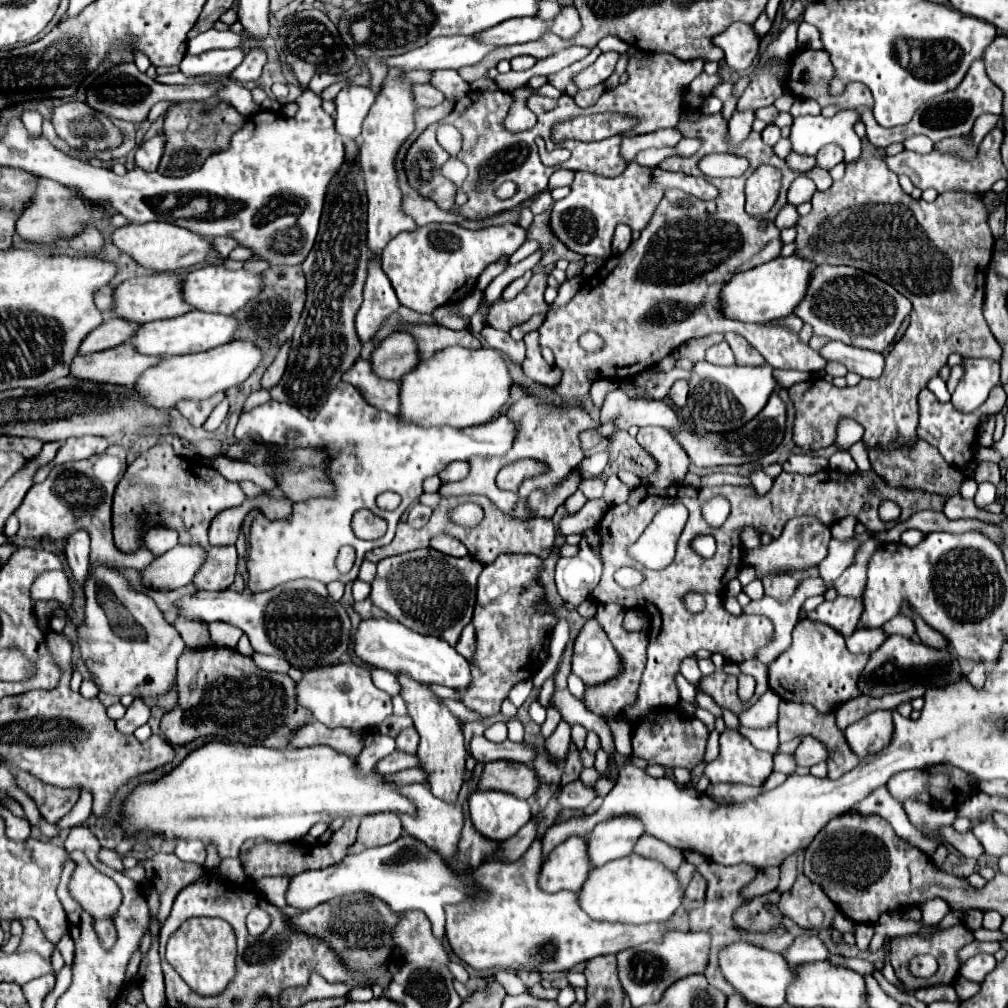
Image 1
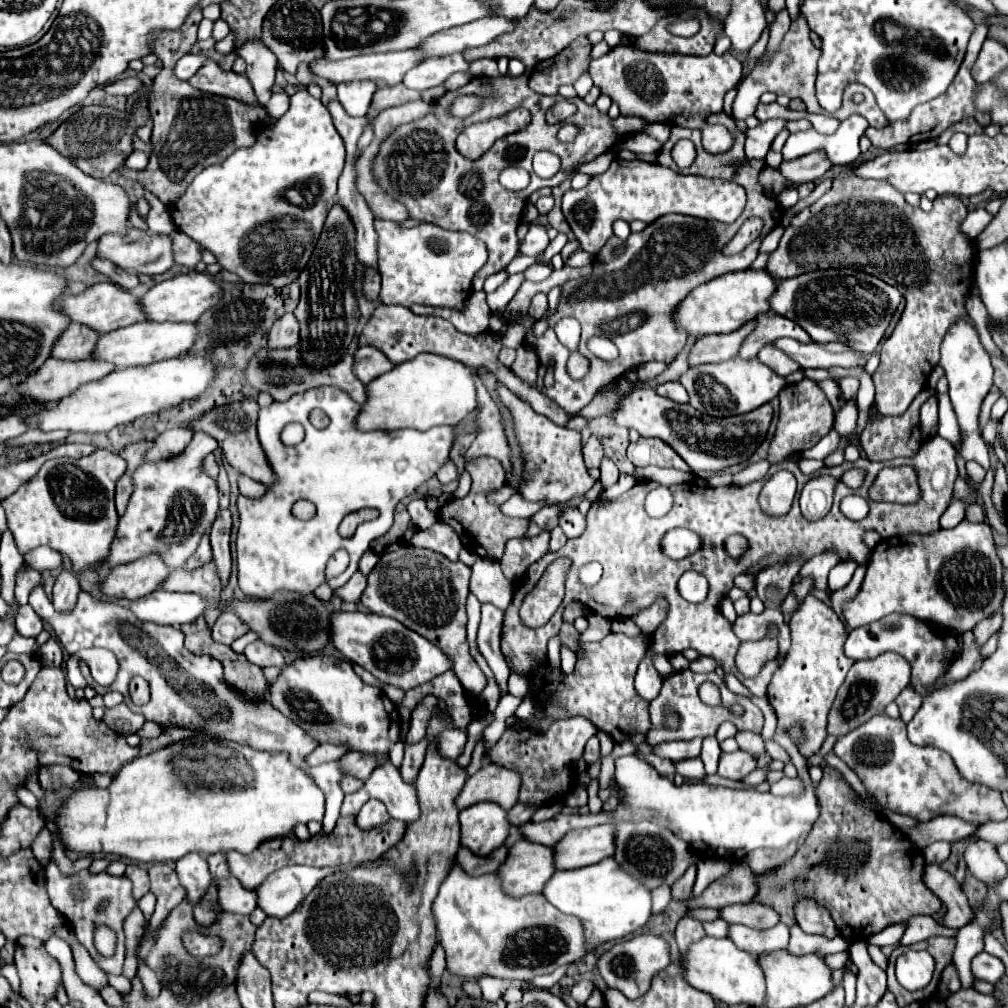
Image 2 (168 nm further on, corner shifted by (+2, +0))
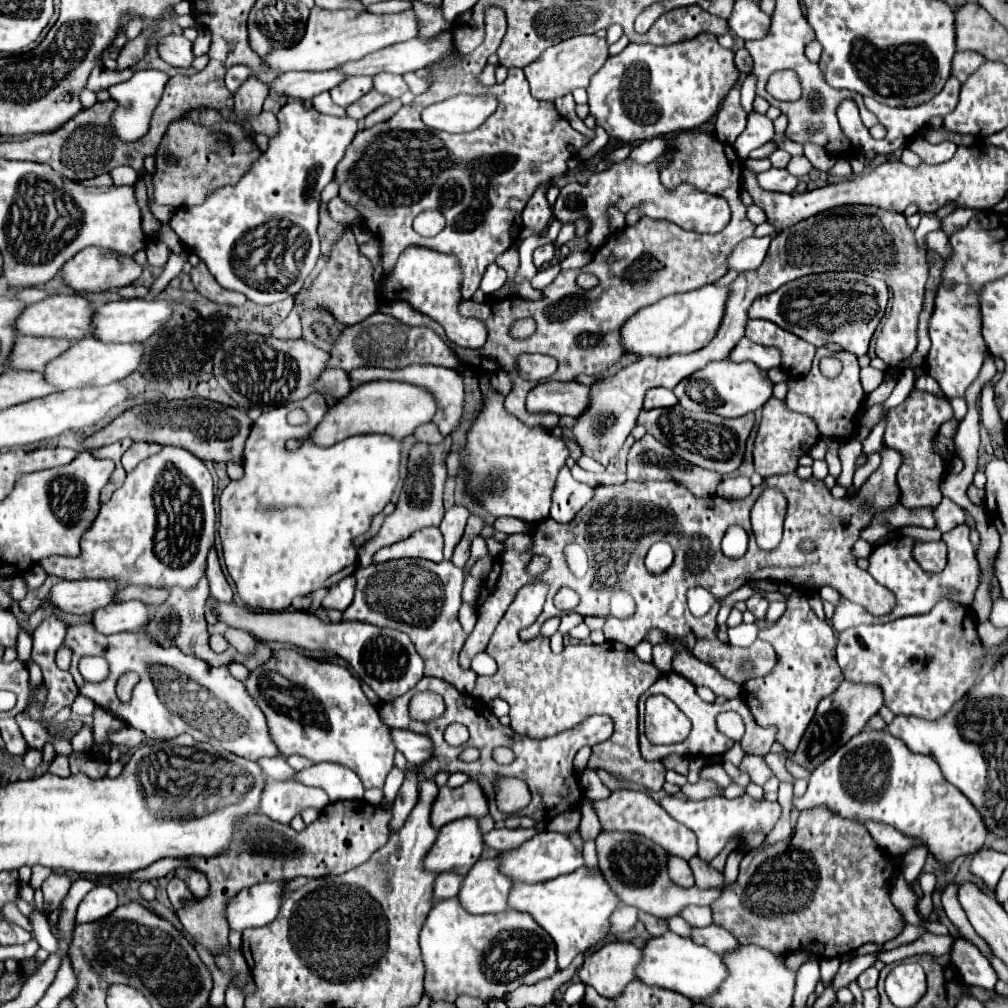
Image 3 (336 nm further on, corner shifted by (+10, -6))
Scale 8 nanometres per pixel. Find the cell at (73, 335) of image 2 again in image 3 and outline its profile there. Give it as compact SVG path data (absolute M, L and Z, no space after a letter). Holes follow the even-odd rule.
M16 338L14 346L12 346L12 354L8 358L8 366L12 370L36 370L42 372L44 366L52 360L58 358L64 350L68 350L68 346L72 346L70 340L56 340L56 338Z

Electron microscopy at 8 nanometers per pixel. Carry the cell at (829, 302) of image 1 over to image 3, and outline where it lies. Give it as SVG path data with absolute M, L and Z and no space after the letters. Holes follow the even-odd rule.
M824 272L824 274L816 274L816 276L802 276L800 280L780 286L778 290L774 290L768 296L756 298L752 302L752 306L748 308L748 318L770 320L770 322L778 324L780 328L796 334L798 338L802 338L814 346L824 346L828 342L836 342L836 344L844 346L844 350L848 350L856 356L864 356L868 352L870 338L884 316L886 304L888 304L888 286L882 280L864 276L860 272Z

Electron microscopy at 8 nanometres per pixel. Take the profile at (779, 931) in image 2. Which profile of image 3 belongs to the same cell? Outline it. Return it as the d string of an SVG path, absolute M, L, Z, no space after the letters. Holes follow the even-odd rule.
M710 924L706 928L692 928L692 942L710 948L716 954L726 954L728 950L736 948L736 938L732 938L732 934L728 934L728 930Z

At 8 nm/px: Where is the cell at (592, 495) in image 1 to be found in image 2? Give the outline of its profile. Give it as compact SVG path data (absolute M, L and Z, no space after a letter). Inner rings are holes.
M498 384L498 394L514 416L516 436L522 446L522 454L526 458L526 472L524 472L526 482L522 484L520 494L526 500L544 500L544 504L558 504L570 500L572 496L586 494L596 484L596 478L592 478L584 466L580 432L570 430L566 426L556 426L546 416L536 414L504 384Z

